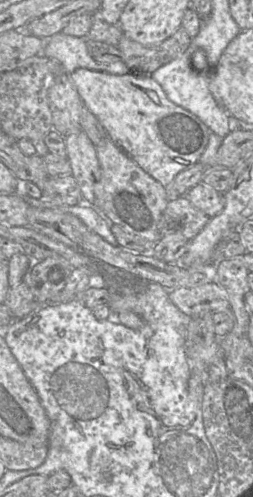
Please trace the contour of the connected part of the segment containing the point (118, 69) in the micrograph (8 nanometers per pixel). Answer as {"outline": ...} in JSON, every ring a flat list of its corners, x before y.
{"outline":[[62,32,46,39,42,53,51,59,55,59,68,74,78,68,116,75,124,75,131,72,124,61,112,63,95,61,87,50,86,38,79,38]]}

